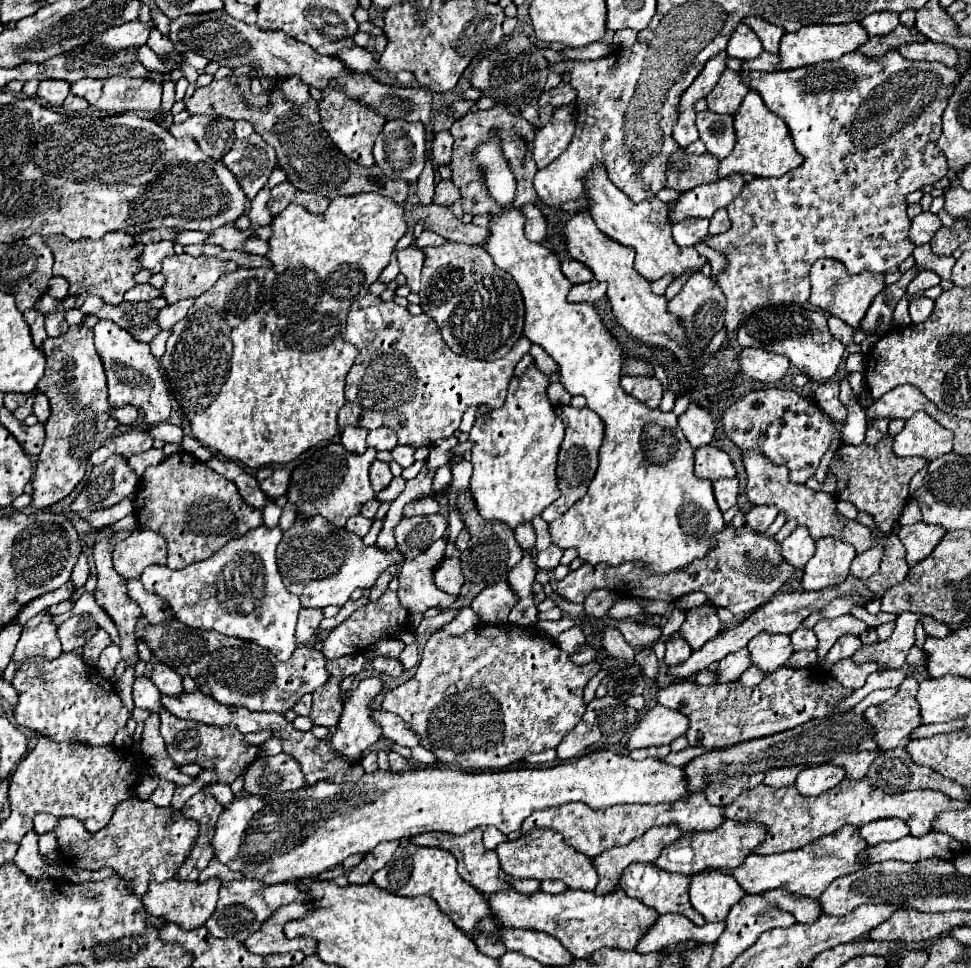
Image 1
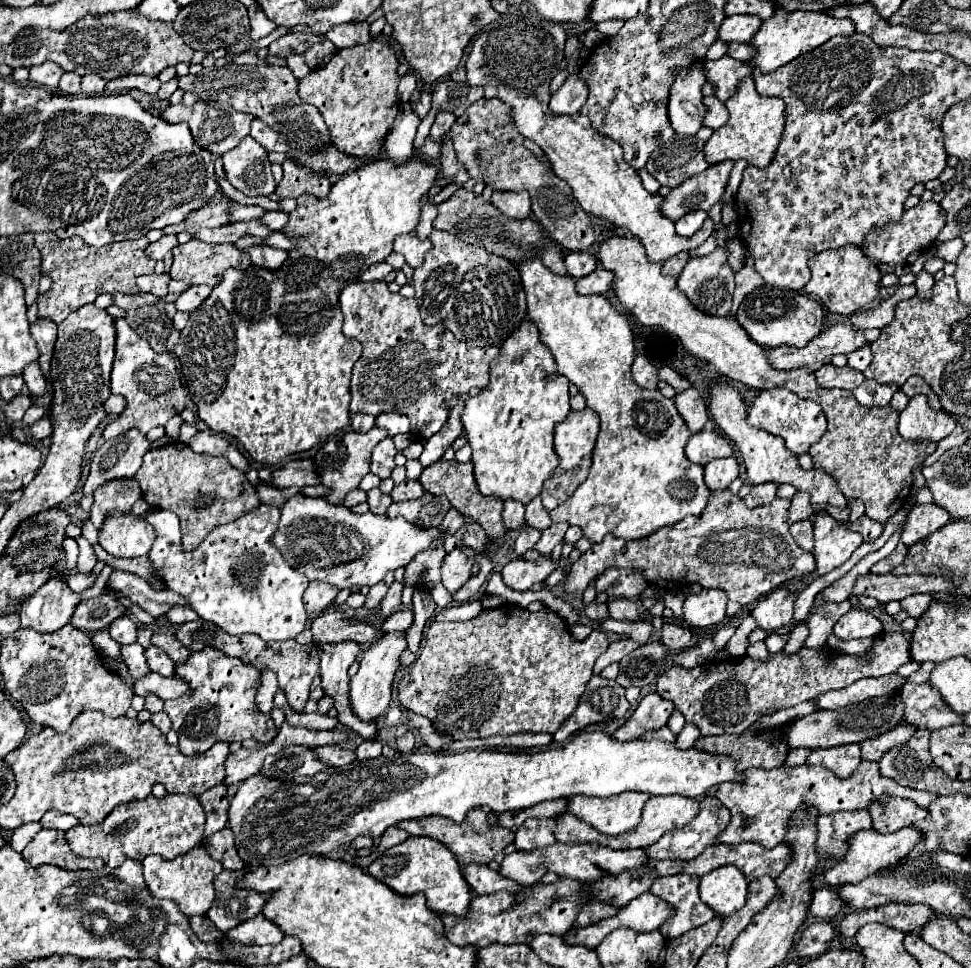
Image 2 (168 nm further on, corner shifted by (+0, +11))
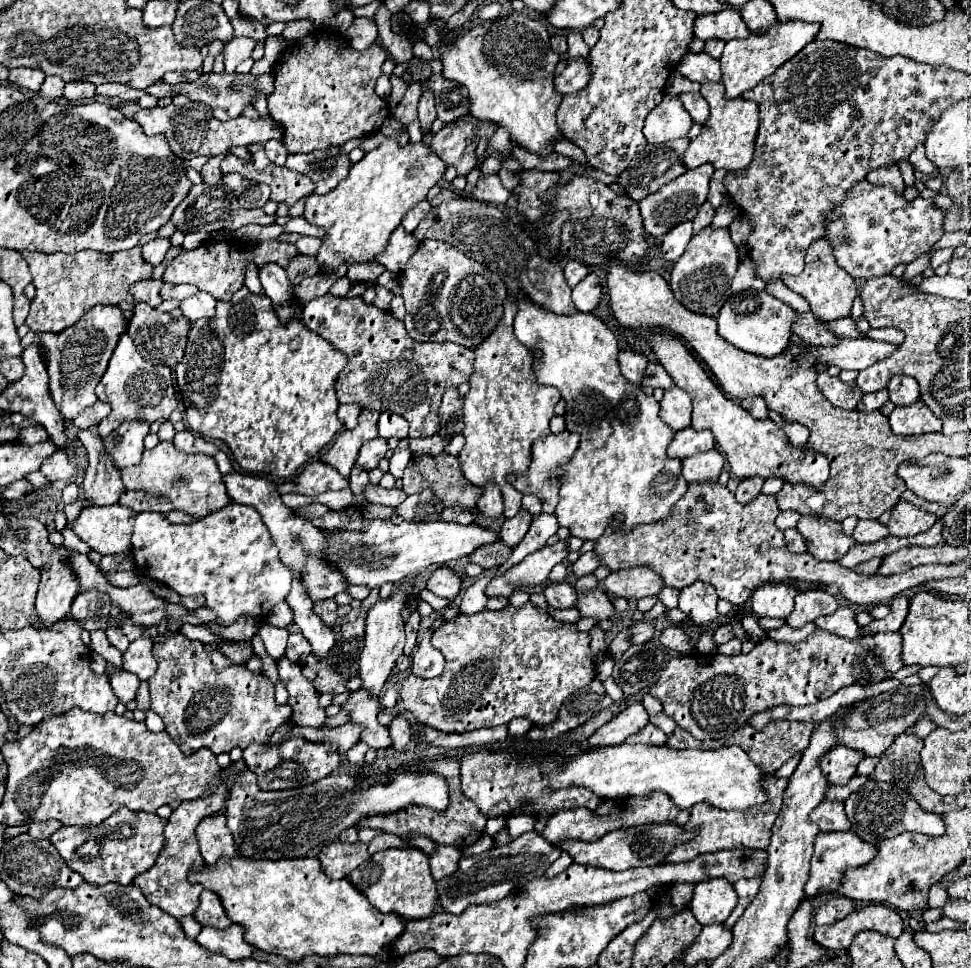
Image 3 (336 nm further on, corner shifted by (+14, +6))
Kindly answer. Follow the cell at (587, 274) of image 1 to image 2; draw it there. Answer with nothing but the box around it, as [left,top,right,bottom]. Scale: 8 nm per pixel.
[564,252,598,280]

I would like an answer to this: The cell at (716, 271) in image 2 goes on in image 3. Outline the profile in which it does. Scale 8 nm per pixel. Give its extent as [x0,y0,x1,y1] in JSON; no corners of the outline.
[670,227,738,317]

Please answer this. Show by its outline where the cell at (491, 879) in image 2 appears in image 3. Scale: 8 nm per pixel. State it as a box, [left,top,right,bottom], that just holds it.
[430,845,462,881]

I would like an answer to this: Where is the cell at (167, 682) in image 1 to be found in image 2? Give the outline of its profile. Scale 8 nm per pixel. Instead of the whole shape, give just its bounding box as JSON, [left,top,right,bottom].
[146,646,174,676]

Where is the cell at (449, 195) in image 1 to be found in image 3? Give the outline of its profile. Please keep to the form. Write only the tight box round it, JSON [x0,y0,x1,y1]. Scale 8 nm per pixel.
[430,115,496,175]

